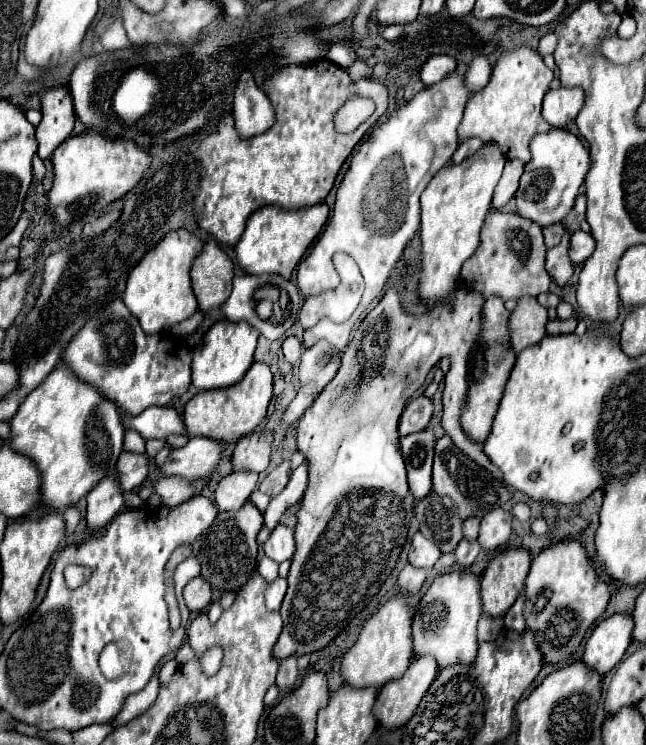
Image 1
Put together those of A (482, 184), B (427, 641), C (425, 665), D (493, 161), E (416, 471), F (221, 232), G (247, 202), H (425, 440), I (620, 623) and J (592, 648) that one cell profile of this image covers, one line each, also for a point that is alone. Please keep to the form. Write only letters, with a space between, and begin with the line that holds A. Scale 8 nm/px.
A D
B
C
E H
F G
I J

